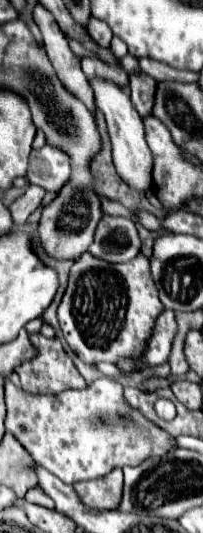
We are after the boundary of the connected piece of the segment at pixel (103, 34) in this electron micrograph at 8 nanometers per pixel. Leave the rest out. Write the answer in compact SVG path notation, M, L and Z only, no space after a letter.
M91 17L89 23L87 23L87 27L89 27L89 33L93 33L93 35L97 37L97 41L101 41L101 43L105 43L105 45L111 43L113 33L109 31L109 25L107 25L105 21L99 21L99 19Z

